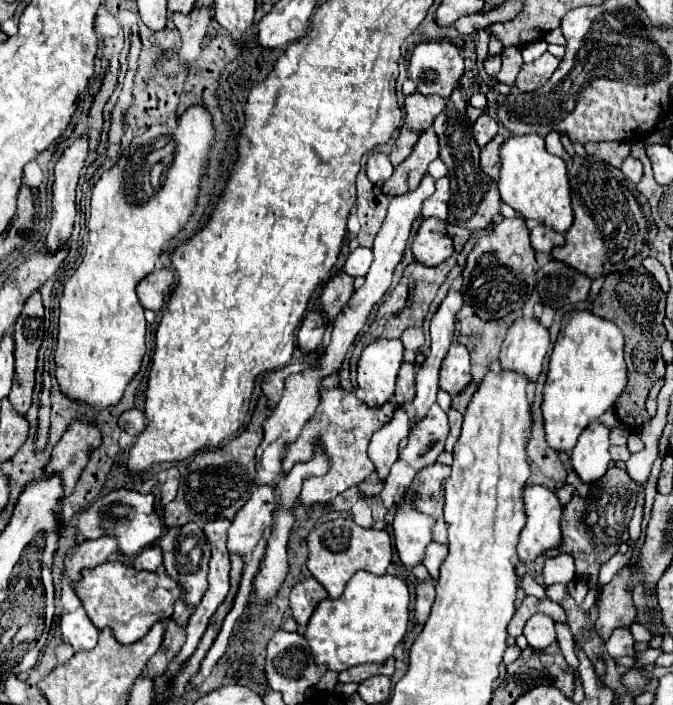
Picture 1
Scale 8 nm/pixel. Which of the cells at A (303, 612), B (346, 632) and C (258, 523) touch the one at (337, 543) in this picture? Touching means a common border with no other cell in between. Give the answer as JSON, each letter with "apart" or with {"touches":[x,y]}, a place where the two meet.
{"A":{"touches":[321,585]},"B":{"touches":[352,576]},"C":"apart"}

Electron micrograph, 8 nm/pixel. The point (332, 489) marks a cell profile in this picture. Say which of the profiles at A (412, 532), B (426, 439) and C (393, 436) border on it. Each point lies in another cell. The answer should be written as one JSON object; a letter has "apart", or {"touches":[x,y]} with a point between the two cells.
{"A":"apart","B":"apart","C":{"touches":[372,437]}}

